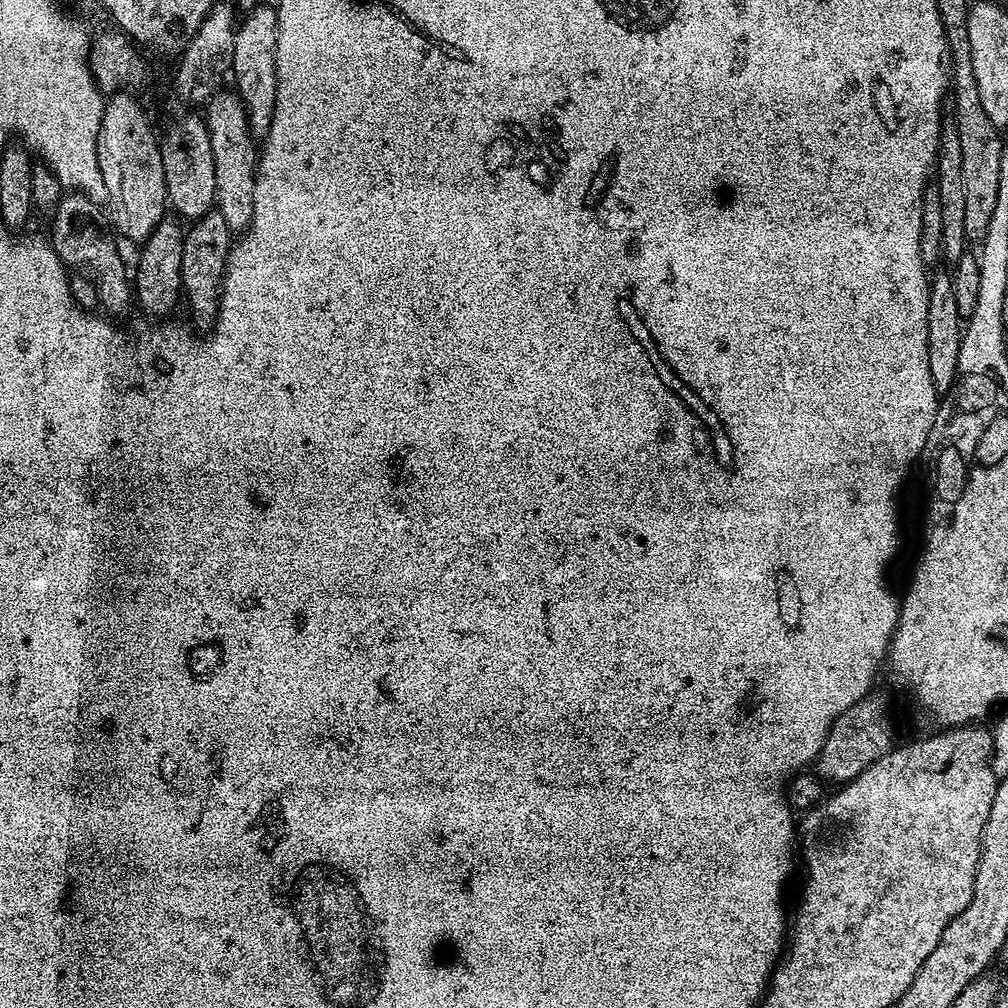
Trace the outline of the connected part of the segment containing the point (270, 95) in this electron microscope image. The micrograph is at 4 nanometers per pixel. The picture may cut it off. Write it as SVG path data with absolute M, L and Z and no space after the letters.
M257 3L247 13L244 21L239 21L235 29L234 58L231 75L236 75L234 91L244 103L248 112L248 125L253 137L268 135L270 122L274 122L274 106L278 98L278 74L276 73L276 43L278 42L278 22L276 8L273 5Z

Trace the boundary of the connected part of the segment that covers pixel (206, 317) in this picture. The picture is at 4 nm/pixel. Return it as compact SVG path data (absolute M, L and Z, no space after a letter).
M219 210L201 216L185 231L180 286L183 299L185 301L188 299L188 308L192 311L191 323L197 329L211 329L216 322L216 312L220 308L220 288L224 284L224 270L233 243L234 233L230 230L230 226L226 226L226 218L222 218Z

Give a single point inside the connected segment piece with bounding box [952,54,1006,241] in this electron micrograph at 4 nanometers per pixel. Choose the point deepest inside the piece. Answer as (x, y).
(979, 143)

